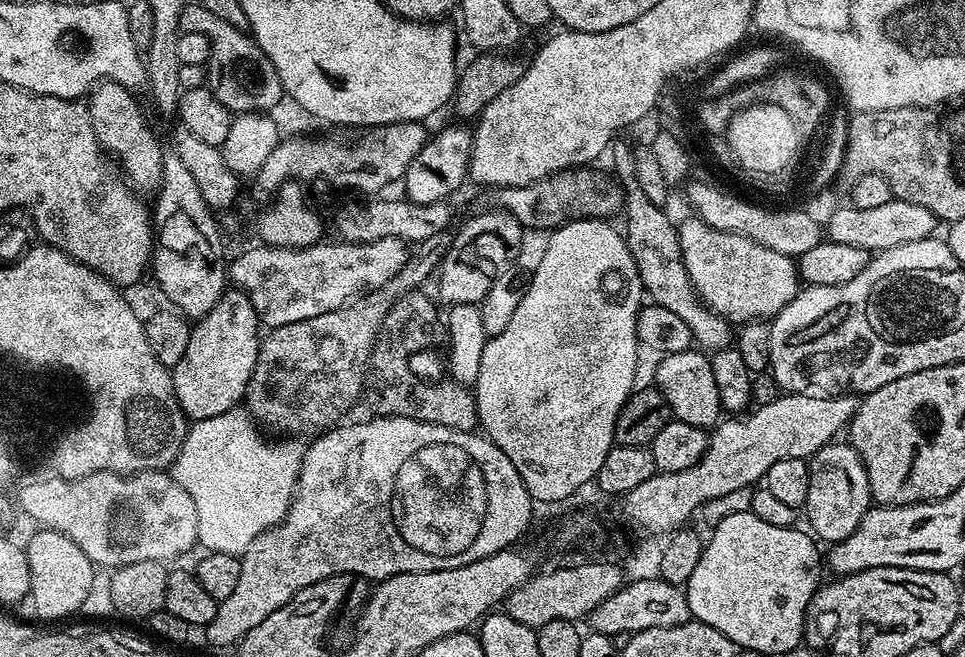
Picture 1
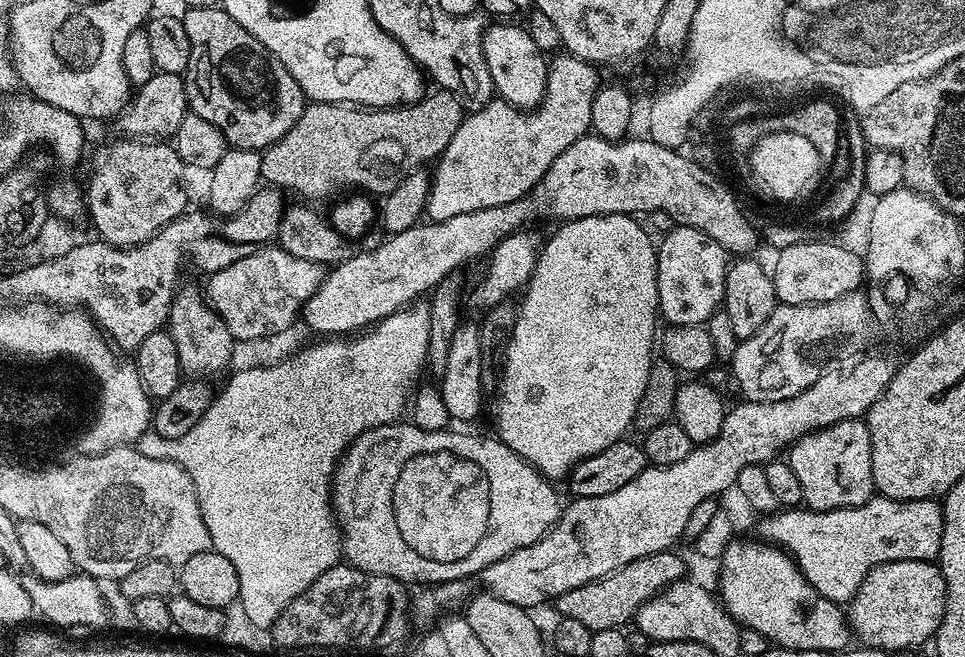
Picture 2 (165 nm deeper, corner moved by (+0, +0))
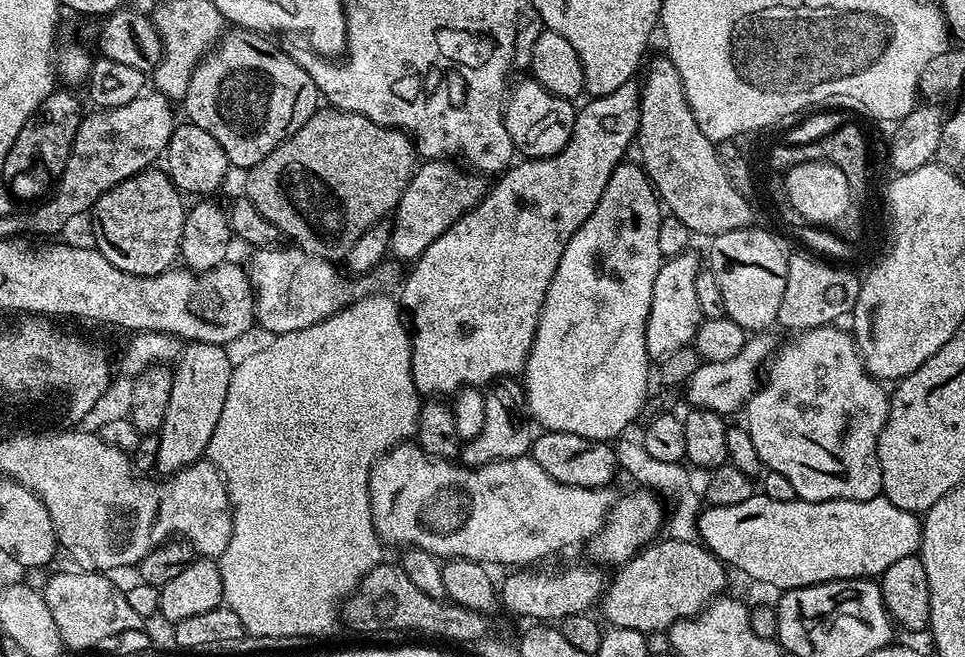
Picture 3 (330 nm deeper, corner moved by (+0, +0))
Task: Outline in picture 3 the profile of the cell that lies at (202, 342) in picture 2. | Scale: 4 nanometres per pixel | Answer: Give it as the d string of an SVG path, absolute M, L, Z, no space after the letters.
M188 342L181 347L174 361L170 406L166 406L166 418L158 433L160 441L154 465L157 473L171 474L190 468L207 453L210 434L214 434L226 402L226 390L230 390L234 360L228 357L228 352L225 345L210 342Z

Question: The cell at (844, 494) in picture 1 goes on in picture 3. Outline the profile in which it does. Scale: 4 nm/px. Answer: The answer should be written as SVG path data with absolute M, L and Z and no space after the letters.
M840 326L811 328L793 340L789 348L775 353L762 383L742 409L743 427L758 450L761 465L785 476L802 500L869 500L881 495L878 438L888 417L889 389L866 370L851 331L843 332Z

